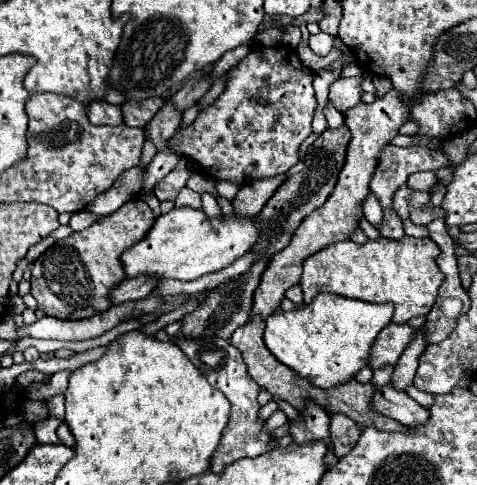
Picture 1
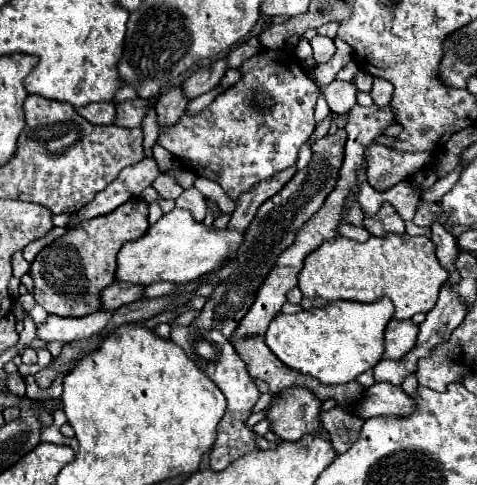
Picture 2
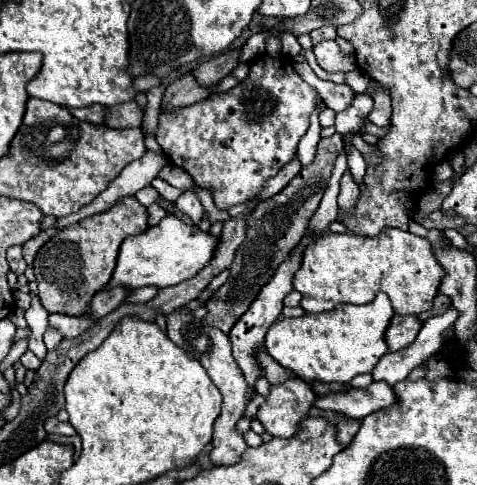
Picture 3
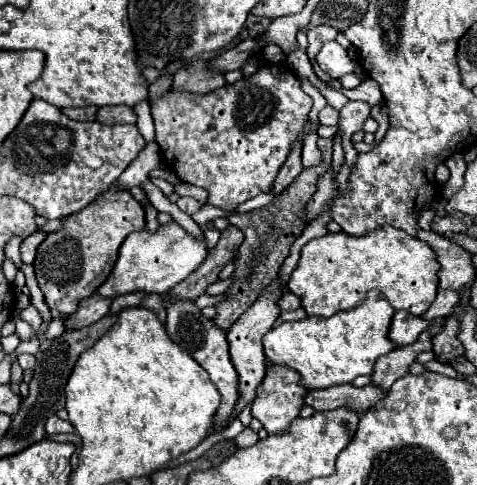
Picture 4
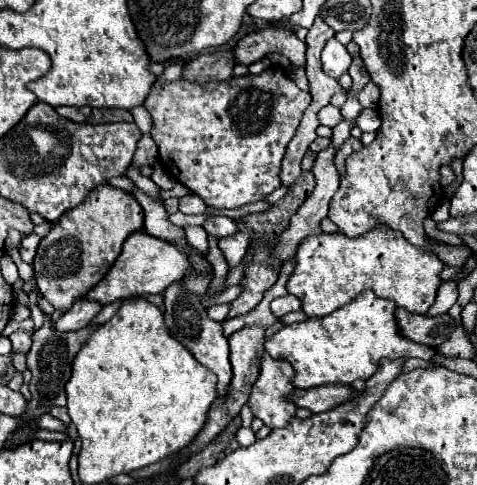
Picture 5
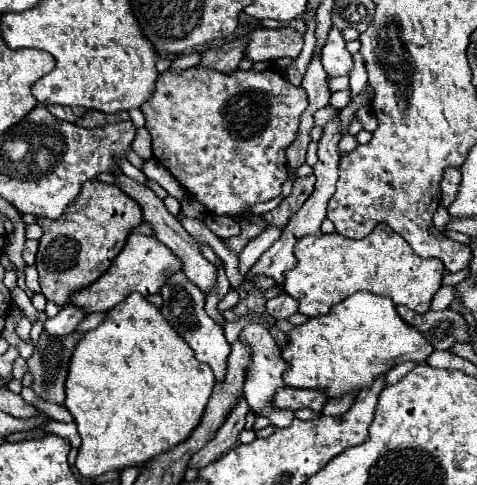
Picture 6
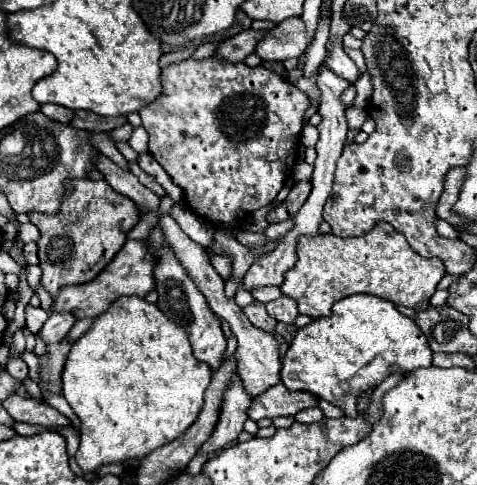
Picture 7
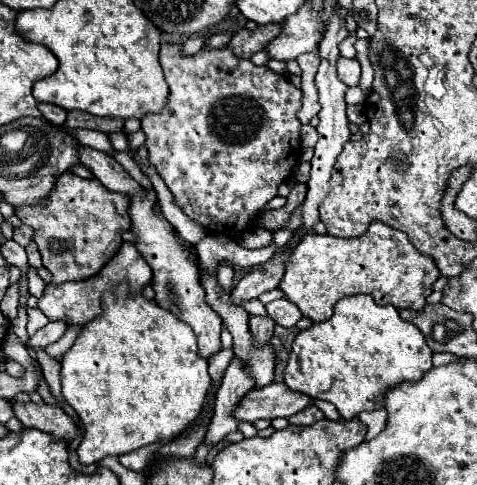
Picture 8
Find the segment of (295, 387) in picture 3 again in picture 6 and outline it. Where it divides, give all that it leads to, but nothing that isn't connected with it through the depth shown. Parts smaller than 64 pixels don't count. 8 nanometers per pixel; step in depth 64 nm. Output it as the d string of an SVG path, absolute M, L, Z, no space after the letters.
M248 324L242 332L240 332L242 340L250 344L252 348L252 368L248 368L248 384L244 384L244 396L246 396L246 402L248 406L252 408L254 414L262 414L270 420L272 426L276 428L284 428L284 426L290 426L290 422L294 420L294 412L292 410L282 410L282 408L276 408L272 402L274 402L274 394L284 388L284 372L288 370L288 364L282 360L282 356L278 354L278 348L276 348L276 342L272 340L270 332L258 324Z

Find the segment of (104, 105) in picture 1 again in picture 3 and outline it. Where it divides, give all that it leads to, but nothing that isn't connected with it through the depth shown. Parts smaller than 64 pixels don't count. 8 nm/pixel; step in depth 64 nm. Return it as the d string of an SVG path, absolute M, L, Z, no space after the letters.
M92 104L92 106L86 106L86 108L72 108L70 112L78 120L92 122L92 124L104 124L104 118L106 118L106 108L100 106L100 104Z

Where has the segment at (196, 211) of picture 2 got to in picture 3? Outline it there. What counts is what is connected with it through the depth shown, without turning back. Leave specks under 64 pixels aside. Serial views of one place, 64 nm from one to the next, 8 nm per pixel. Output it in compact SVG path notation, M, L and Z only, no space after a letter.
M194 190L182 192L180 198L176 200L176 208L182 210L184 214L188 214L194 224L200 224L200 220L204 218L204 208L202 208L202 204L198 200L198 194Z

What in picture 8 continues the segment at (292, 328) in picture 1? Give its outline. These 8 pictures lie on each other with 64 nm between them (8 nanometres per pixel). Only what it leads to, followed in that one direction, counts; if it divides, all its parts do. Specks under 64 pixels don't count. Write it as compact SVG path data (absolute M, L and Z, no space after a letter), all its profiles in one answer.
M358 294L352 298L342 298L334 306L330 320L316 322L306 330L300 330L292 342L290 358L284 368L284 382L290 390L300 390L312 398L332 402L342 418L352 420L362 410L374 410L382 404L382 392L394 388L406 380L418 380L424 370L432 368L432 350L428 348L424 334L412 324L400 318L392 304L376 304L372 296Z

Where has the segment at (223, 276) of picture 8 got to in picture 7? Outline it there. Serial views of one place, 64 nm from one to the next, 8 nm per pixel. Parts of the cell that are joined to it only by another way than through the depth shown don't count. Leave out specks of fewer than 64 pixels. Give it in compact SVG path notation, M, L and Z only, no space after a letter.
M212 254L212 256L210 256L210 262L214 264L216 272L218 272L220 276L224 276L224 280L228 280L228 278L230 278L230 262L228 262L226 258L220 258L220 256Z

